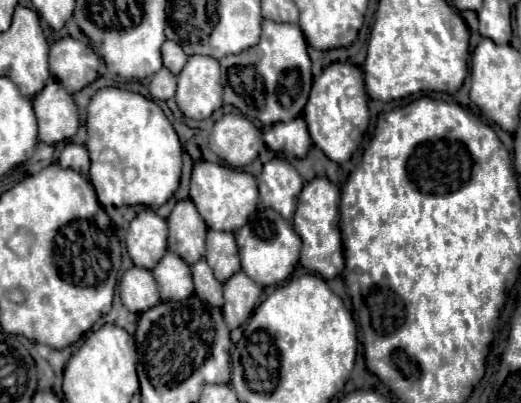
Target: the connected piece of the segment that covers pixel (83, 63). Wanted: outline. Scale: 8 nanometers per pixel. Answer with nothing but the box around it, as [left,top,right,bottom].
[50,36,98,94]

